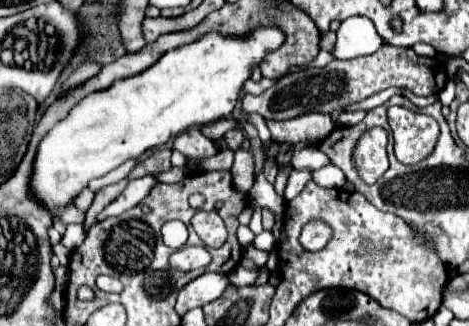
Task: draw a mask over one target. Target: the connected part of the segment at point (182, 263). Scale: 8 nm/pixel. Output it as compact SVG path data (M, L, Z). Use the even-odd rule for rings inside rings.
M184 247L170 255L170 267L178 271L192 271L210 265L212 257L206 247Z

